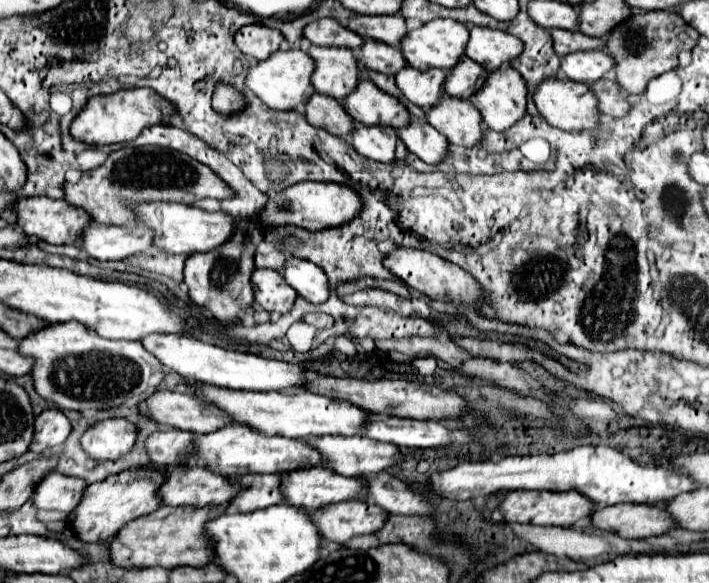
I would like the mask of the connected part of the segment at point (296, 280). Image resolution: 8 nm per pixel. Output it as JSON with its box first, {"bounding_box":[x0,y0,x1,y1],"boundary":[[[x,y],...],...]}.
{"bounding_box":[282,257,328,303],"boundary":[[[290,257],[288,263],[284,265],[282,271],[286,283],[304,299],[312,301],[312,303],[322,303],[328,297],[328,277],[326,273],[306,261],[306,259],[298,259],[298,257]]]}

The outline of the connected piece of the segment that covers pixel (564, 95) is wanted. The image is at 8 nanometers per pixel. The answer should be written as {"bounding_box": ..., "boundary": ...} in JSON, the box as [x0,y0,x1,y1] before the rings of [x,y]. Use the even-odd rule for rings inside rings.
{"bounding_box":[534,77,600,131],"boundary":[[[546,77],[540,81],[540,85],[536,87],[534,95],[534,105],[538,109],[538,113],[552,125],[558,127],[562,131],[582,131],[582,129],[592,129],[598,123],[600,113],[596,111],[596,97],[590,91],[588,85],[584,83],[576,83],[570,79],[556,79],[556,77]]]}

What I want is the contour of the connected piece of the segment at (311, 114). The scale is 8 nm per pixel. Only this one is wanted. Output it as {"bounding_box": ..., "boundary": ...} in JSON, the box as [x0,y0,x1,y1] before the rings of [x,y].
{"bounding_box":[304,93,354,137],"boundary":[[[314,93],[306,101],[304,117],[310,125],[320,127],[338,137],[344,137],[344,135],[352,133],[352,129],[354,129],[352,117],[348,117],[348,113],[344,113],[342,105],[336,99],[328,97],[328,95],[320,95],[320,93]]]}

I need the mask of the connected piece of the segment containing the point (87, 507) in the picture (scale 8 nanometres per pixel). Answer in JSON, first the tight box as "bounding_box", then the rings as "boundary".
{"bounding_box":[70,467,166,543],"boundary":[[[142,467],[134,471],[116,473],[100,483],[88,485],[88,491],[84,493],[84,501],[76,507],[76,513],[70,515],[70,525],[78,533],[82,541],[96,543],[96,541],[108,541],[114,537],[126,523],[144,517],[148,513],[154,513],[162,507],[162,499],[158,495],[160,487],[166,481],[166,473],[156,467]]]}

